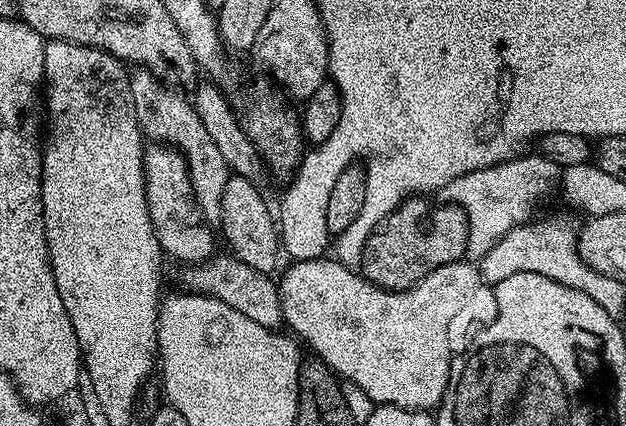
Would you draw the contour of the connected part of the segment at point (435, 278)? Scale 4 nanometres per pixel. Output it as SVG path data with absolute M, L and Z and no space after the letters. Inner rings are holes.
M320 258L316 260L293 260L289 265L290 268L285 273L282 271L279 276L279 291L281 293L281 318L287 325L290 324L294 328L292 331L296 333L302 341L313 347L312 355L324 362L328 368L333 369L334 373L342 381L359 386L363 390L363 394L367 394L367 398L371 398L374 405L394 404L400 408L416 408L418 410L433 410L438 407L443 398L443 394L449 385L449 365L451 363L451 355L449 356L449 327L453 324L453 319L464 310L469 304L469 299L477 292L477 283L482 283L480 271L476 267L473 268L469 262L458 262L456 264L448 264L447 266L439 266L439 270L435 270L431 274L427 274L427 278L414 286L408 288L406 292L388 292L386 288L376 288L371 281L366 280L360 271L348 268L346 264L341 263L336 258Z

